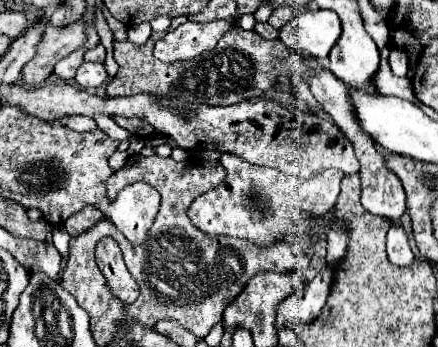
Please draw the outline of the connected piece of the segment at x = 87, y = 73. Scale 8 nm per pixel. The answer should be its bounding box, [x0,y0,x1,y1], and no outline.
[75,62,107,88]

